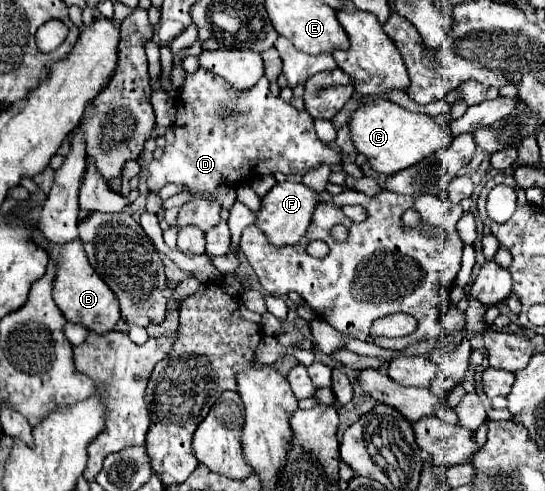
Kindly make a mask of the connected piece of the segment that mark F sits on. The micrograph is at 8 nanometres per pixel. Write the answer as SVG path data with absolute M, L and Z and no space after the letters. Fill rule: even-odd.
M284 181L284 183L276 183L266 197L262 199L262 207L256 213L256 225L262 229L262 233L274 241L274 245L290 245L290 243L298 243L304 233L308 231L310 223L312 223L312 215L316 211L318 205L318 193L314 189L310 189L304 183L294 183L294 181Z

